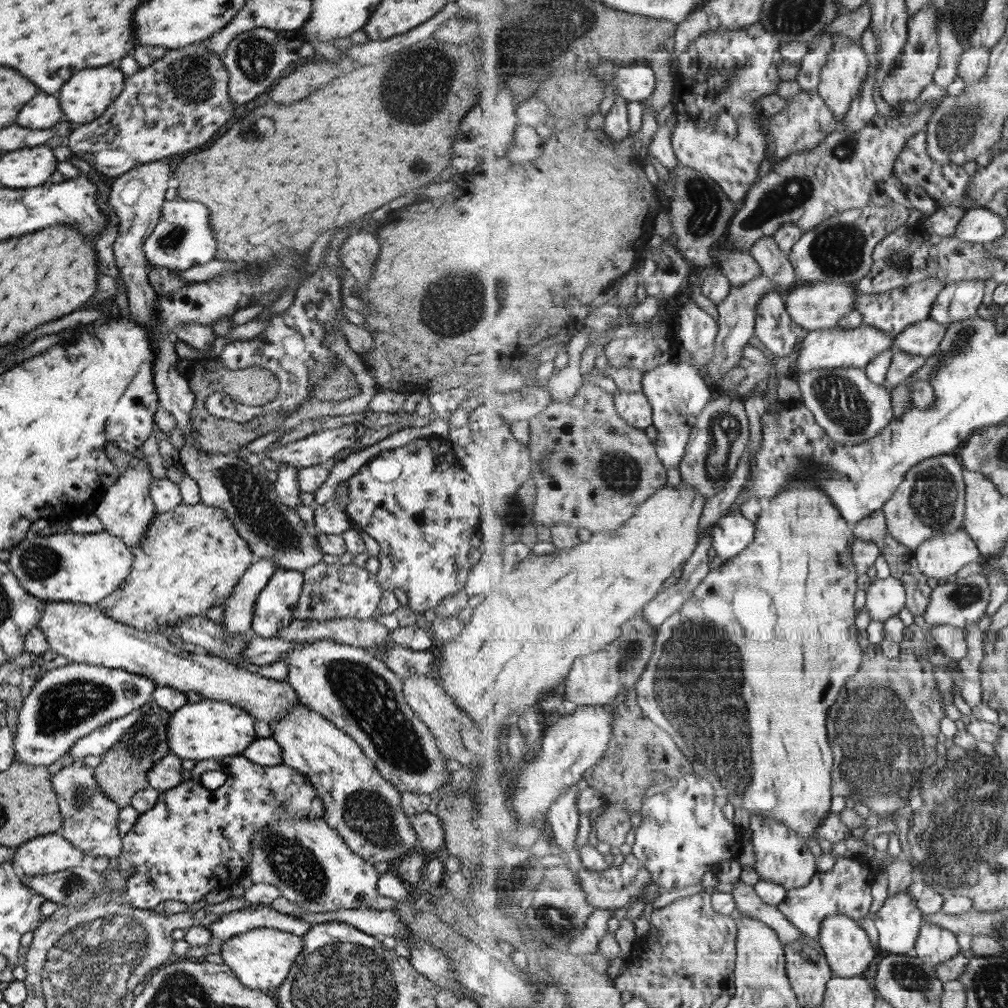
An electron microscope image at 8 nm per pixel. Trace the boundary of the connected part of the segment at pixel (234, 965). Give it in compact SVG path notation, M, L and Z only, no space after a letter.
M263 927L233 935L229 942L222 943L219 952L222 964L229 967L229 971L241 985L264 992L274 991L285 980L289 968L303 948L303 942L297 935Z

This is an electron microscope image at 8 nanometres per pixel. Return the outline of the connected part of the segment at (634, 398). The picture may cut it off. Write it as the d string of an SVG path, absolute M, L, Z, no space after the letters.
M616 389L615 398L617 410L630 425L645 429L654 424L654 410L643 390L625 392Z

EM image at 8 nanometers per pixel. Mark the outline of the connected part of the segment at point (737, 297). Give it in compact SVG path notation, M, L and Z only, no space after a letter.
M765 274L760 277L754 278L752 281L746 282L743 286L732 287L730 293L725 300L722 300L717 305L718 310L718 335L715 341L714 357L711 362L708 362L707 368L704 369L704 374L709 374L714 384L719 390L719 384L721 380L725 378L727 372L737 369L739 360L743 358L743 348L747 344L755 342L756 334L756 310L760 298L763 298L762 294L775 291L778 284Z

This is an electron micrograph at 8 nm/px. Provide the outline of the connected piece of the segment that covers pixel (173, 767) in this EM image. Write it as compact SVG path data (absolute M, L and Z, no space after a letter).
M169 752L146 772L148 786L159 793L177 786L182 779L181 760Z

